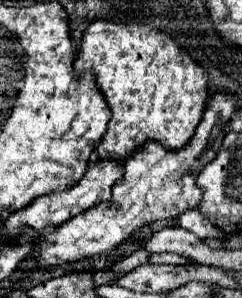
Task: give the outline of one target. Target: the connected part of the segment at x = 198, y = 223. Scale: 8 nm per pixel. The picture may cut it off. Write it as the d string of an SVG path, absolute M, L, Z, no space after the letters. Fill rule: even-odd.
M197 208L188 209L178 218L178 224L188 231L194 233L201 239L217 238L222 239L226 234L212 225Z

